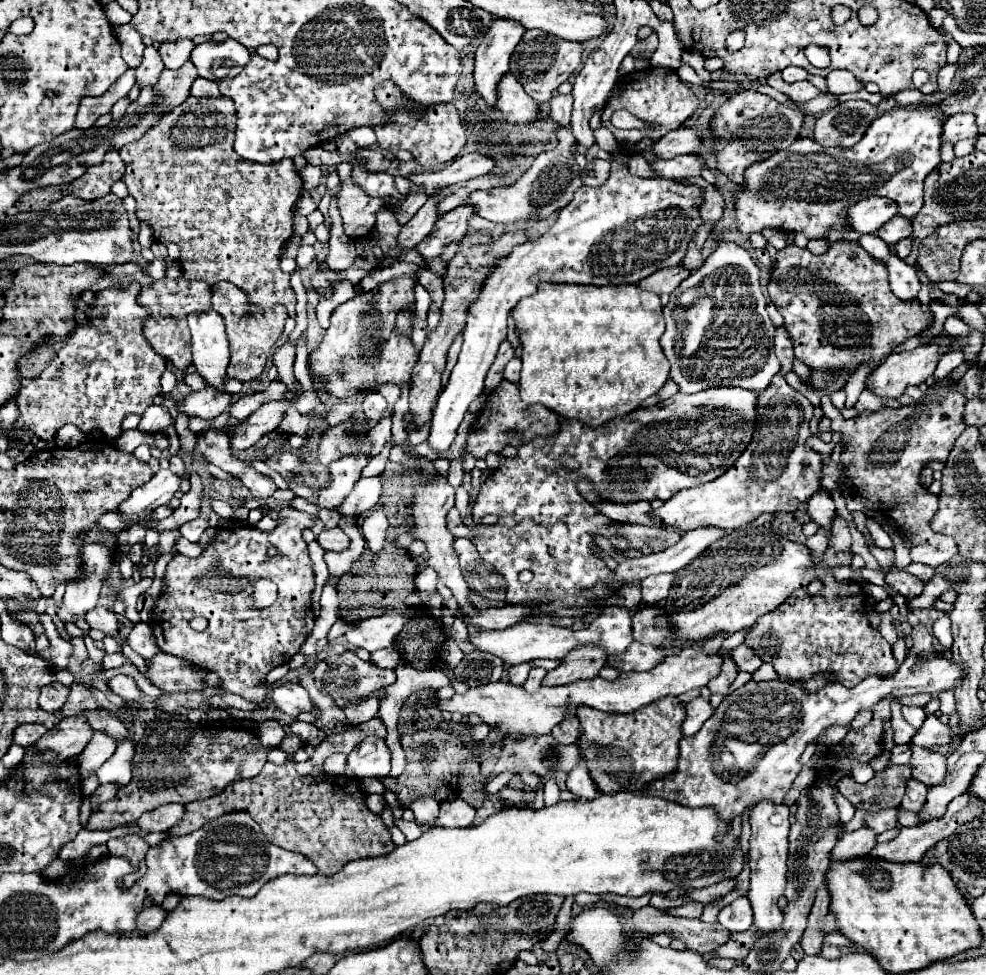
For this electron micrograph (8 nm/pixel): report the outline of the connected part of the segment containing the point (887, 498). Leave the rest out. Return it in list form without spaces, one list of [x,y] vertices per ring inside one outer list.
[[[949,373],[943,379],[935,379],[935,385],[927,389],[927,401],[903,405],[899,409],[883,407],[879,411],[863,411],[853,419],[845,419],[829,397],[821,399],[821,409],[831,419],[831,431],[841,431],[845,435],[843,443],[849,441],[841,459],[853,479],[855,493],[871,501],[881,501],[885,515],[895,519],[903,535],[911,541],[911,561],[931,567],[939,567],[957,555],[957,543],[953,537],[933,533],[929,527],[931,517],[937,513],[939,495],[919,485],[919,473],[933,459],[947,461],[957,437],[967,429],[963,421],[967,397],[955,393],[957,389],[959,381]]]

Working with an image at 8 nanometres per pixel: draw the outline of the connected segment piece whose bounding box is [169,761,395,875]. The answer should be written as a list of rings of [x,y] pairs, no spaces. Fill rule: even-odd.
[[[291,761],[283,767],[267,763],[257,777],[235,781],[215,797],[185,805],[181,823],[169,829],[169,835],[187,835],[211,819],[233,811],[245,811],[259,823],[267,841],[277,847],[303,853],[319,867],[319,873],[335,875],[347,861],[383,855],[395,847],[389,829],[381,817],[365,805],[365,799],[367,793],[361,789],[357,779],[327,773],[317,777],[299,775]]]

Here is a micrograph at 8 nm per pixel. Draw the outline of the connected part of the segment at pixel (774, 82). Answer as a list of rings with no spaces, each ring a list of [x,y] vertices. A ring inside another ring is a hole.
[[[779,75],[769,77],[769,83],[771,83],[771,87],[775,87],[775,89],[781,91],[781,93],[785,93],[789,99],[793,99],[793,101],[797,101],[797,103],[811,101],[811,99],[815,99],[815,97],[821,93],[821,91],[819,91],[813,83],[809,83],[809,81],[785,83]]]

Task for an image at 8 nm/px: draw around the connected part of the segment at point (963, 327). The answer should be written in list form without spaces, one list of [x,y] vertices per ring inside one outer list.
[[[949,316],[944,323],[944,330],[963,338],[969,336],[969,326],[956,316]]]

